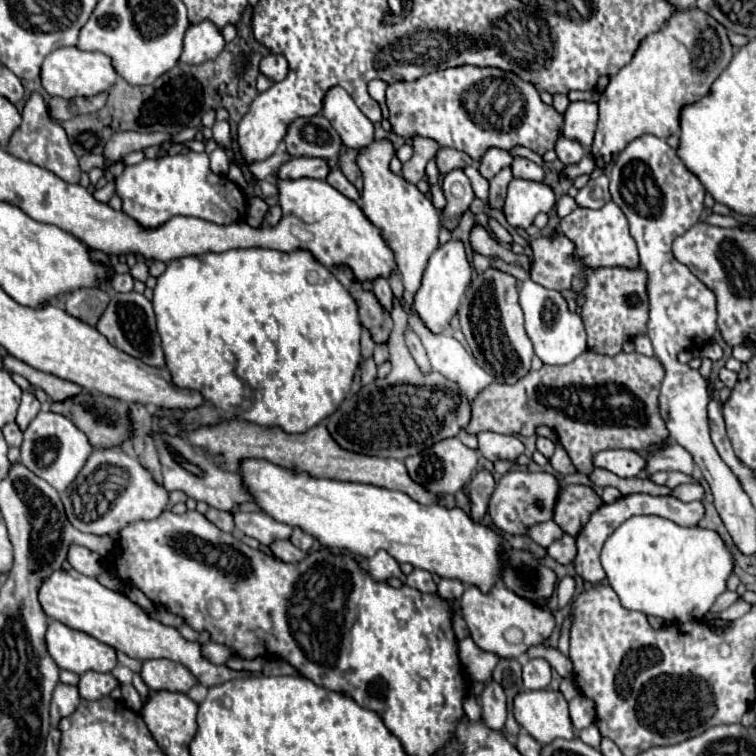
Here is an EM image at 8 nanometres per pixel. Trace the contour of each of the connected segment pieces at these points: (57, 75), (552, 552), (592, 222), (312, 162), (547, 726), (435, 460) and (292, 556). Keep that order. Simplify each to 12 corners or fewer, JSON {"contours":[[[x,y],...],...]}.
{"contours":[[[59,47],[41,65],[53,97],[93,97],[117,75],[97,51]],[[571,535],[555,541],[547,549],[561,565],[573,563],[577,555],[575,539]],[[577,207],[561,219],[583,269],[633,267],[623,211]],[[295,157],[279,167],[281,179],[327,179],[323,157]],[[541,689],[515,697],[515,719],[543,745],[577,737],[567,701]],[[449,437],[405,465],[429,491],[455,495],[475,473],[477,449]],[[275,541],[273,551],[285,563],[299,563],[309,555],[291,541]]]}

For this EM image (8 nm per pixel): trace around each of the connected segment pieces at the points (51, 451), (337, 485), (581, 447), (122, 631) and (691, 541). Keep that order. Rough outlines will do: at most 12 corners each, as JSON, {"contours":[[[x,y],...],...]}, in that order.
{"contours":[[[41,409],[21,463],[63,493],[93,447],[71,419]],[[265,459],[239,477],[321,547],[493,587],[503,539],[461,509]],[[585,351],[491,383],[467,433],[557,431],[579,473],[665,445],[663,367]],[[75,569],[39,589],[47,617],[133,659],[183,663],[205,687],[251,675]],[[623,521],[601,565],[623,607],[701,621],[733,571],[715,531]]]}

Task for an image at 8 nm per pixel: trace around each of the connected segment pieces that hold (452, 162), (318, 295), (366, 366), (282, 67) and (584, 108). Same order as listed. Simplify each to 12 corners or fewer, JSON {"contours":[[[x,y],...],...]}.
{"contours":[[[441,147],[435,155],[441,173],[465,169],[471,157],[463,151]],[[307,249],[173,259],[173,383],[303,433],[351,389],[357,303]],[[367,359],[361,367],[361,385],[377,379],[377,365]],[[267,55],[259,71],[271,81],[283,81],[287,61],[283,55]],[[575,101],[565,111],[563,137],[591,147],[597,103]]]}

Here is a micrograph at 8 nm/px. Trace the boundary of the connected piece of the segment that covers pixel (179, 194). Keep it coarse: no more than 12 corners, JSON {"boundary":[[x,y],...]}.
{"boundary":[[207,153],[127,165],[123,213],[143,229],[175,215],[229,225],[245,193]]}

